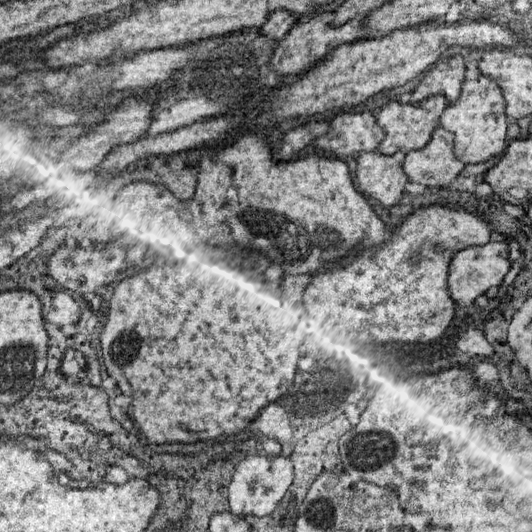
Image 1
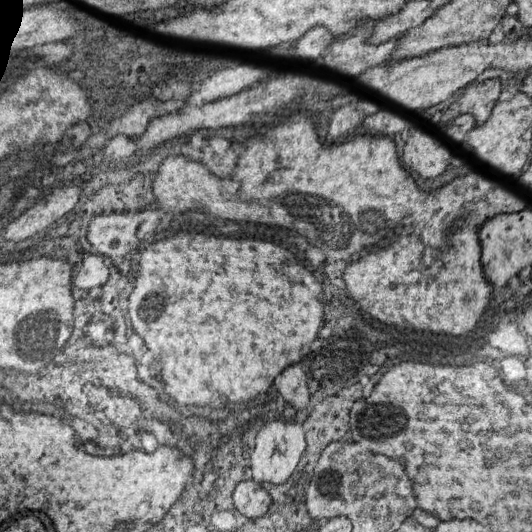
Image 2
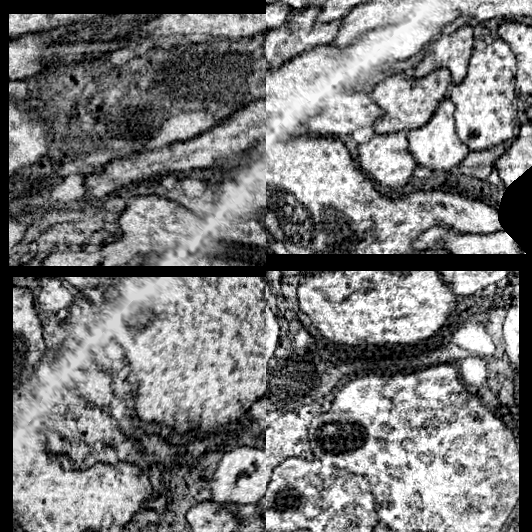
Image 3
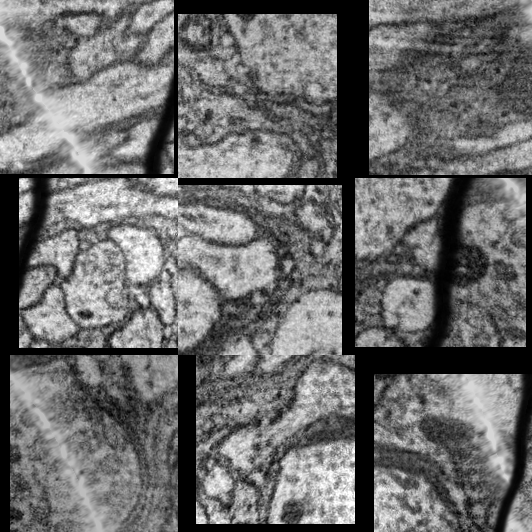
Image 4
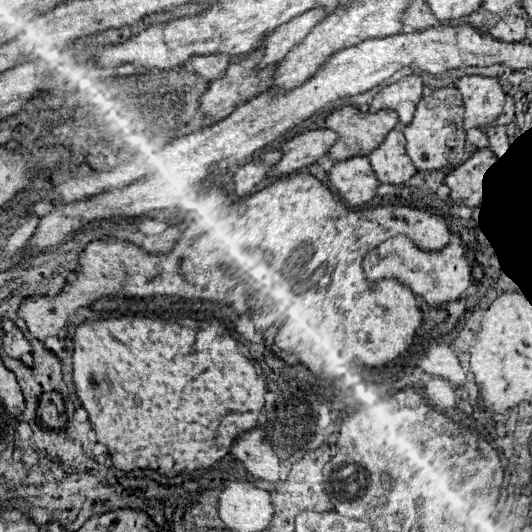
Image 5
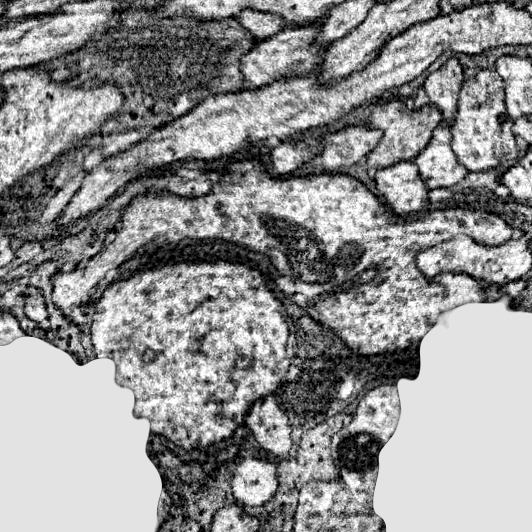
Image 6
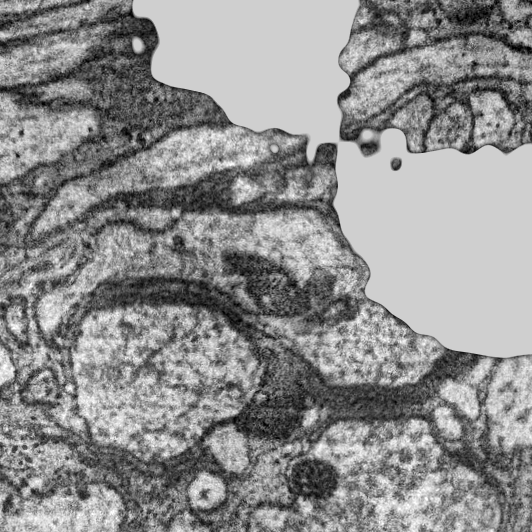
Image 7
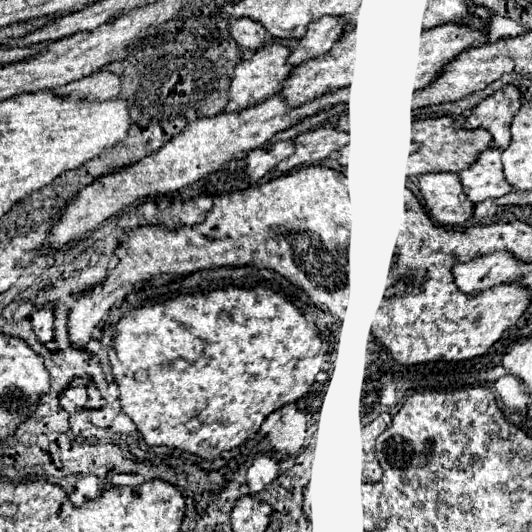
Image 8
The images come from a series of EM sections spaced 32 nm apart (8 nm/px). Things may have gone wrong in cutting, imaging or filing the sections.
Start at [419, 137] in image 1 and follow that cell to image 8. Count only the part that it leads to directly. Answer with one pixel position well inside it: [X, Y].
[446, 149]

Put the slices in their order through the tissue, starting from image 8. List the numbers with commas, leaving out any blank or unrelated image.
8, 7, 6, 5, 4, 3, 2, 1

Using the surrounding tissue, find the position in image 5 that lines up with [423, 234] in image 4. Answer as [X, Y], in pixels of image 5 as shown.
[249, 443]

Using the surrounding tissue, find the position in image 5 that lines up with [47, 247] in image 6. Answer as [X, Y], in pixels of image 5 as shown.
[13, 280]

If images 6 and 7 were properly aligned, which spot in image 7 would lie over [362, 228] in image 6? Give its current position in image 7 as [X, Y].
[333, 259]

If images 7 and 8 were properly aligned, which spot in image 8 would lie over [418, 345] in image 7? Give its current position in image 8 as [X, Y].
[486, 316]

